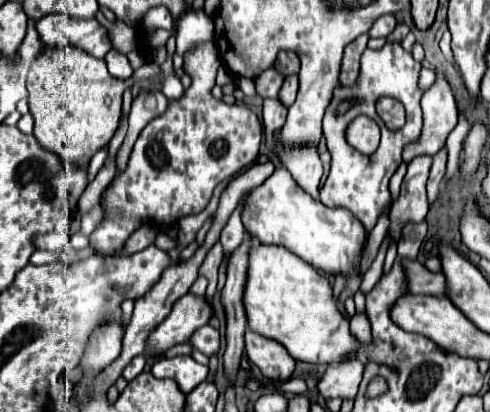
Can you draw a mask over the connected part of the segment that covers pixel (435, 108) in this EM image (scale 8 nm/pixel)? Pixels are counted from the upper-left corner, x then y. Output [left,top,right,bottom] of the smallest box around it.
[402,61,458,164]

